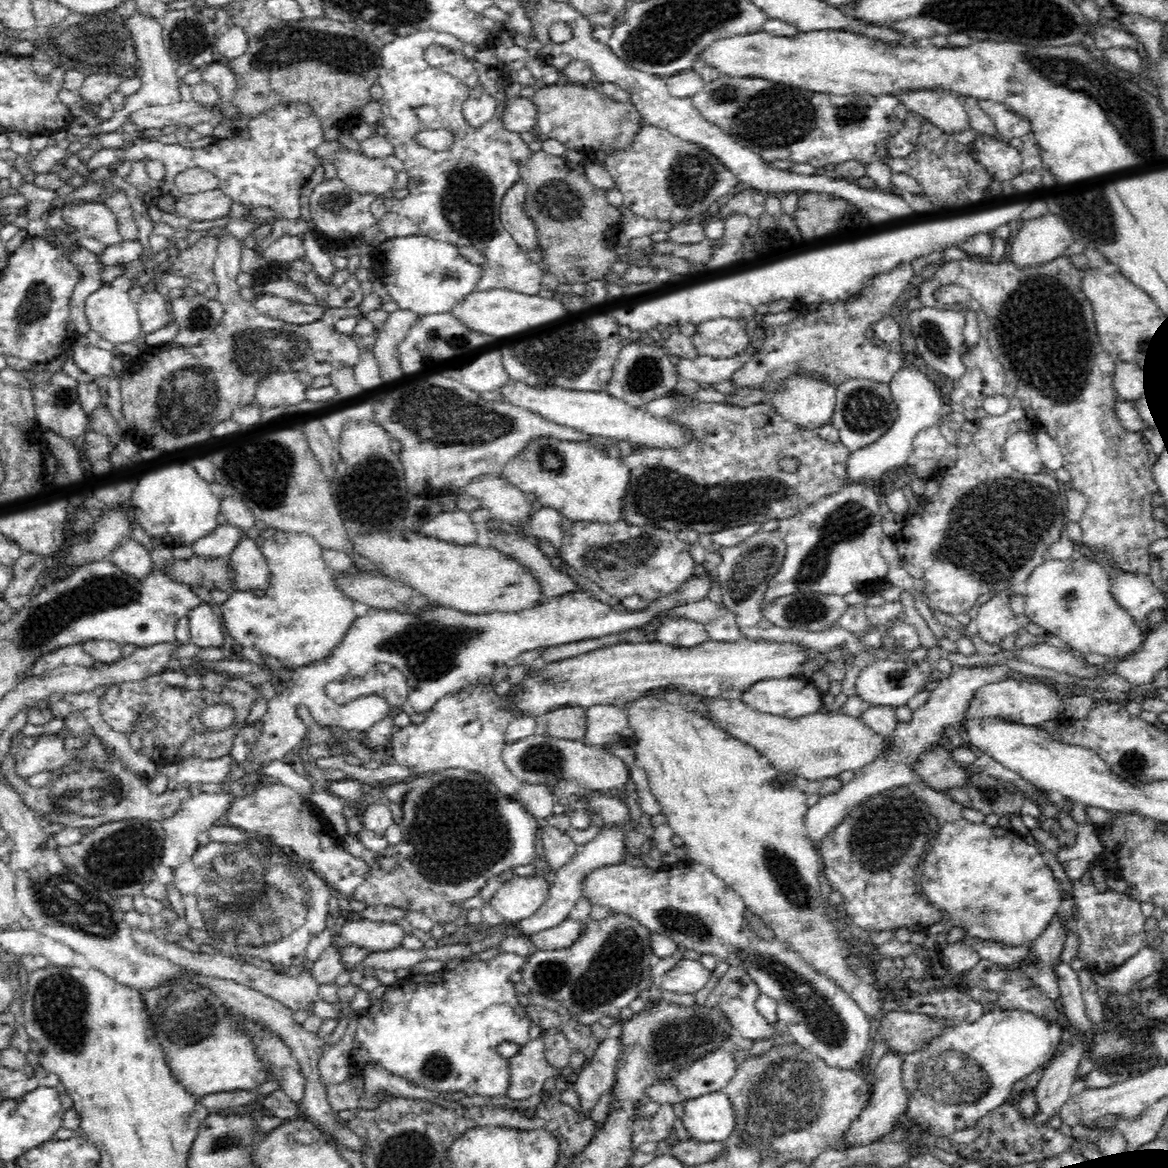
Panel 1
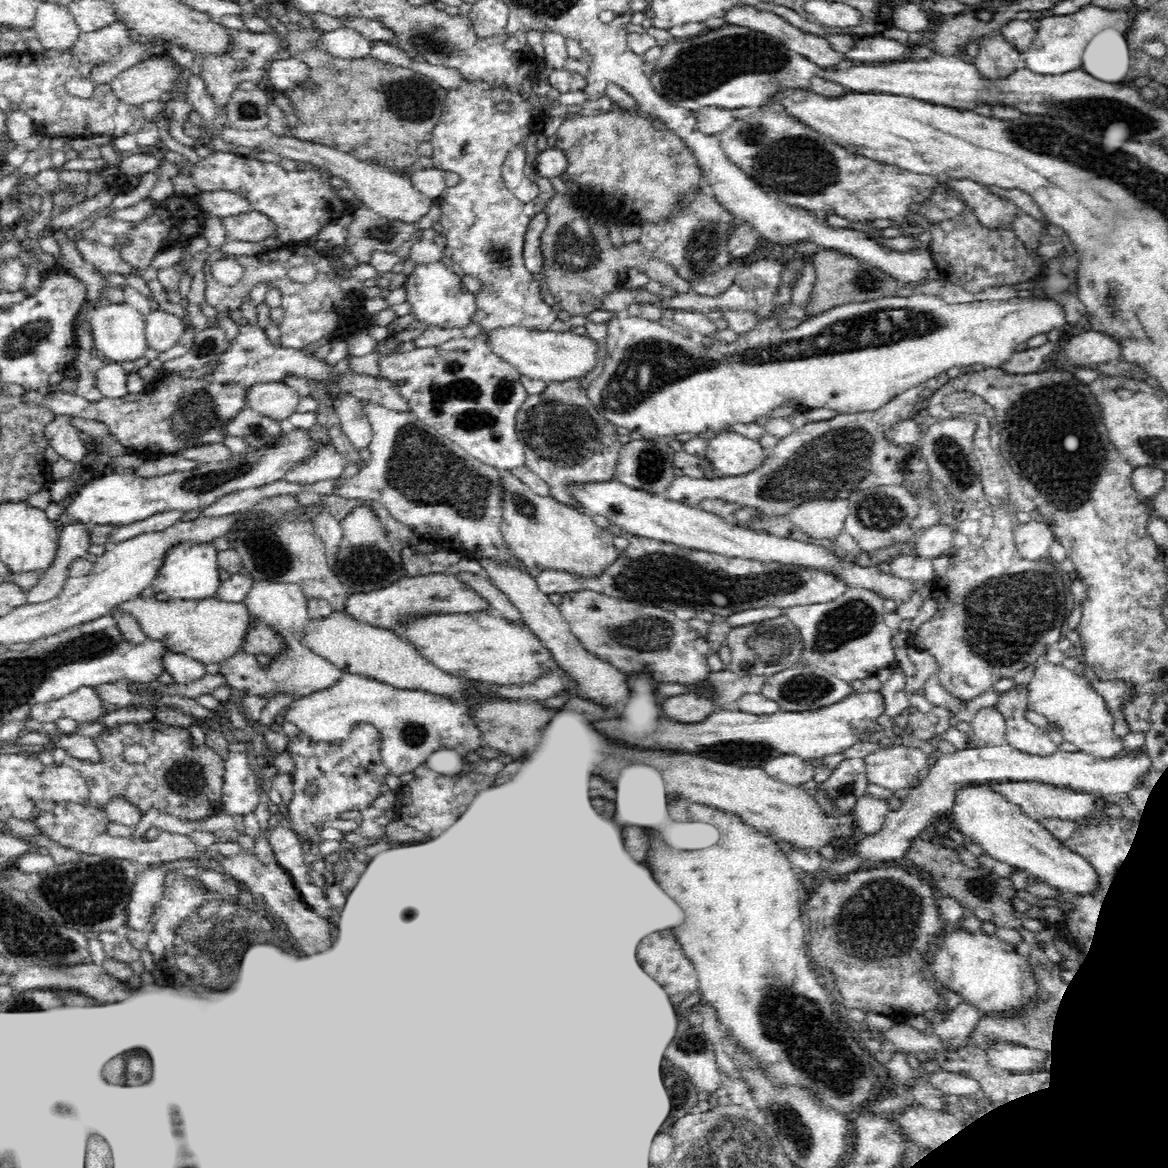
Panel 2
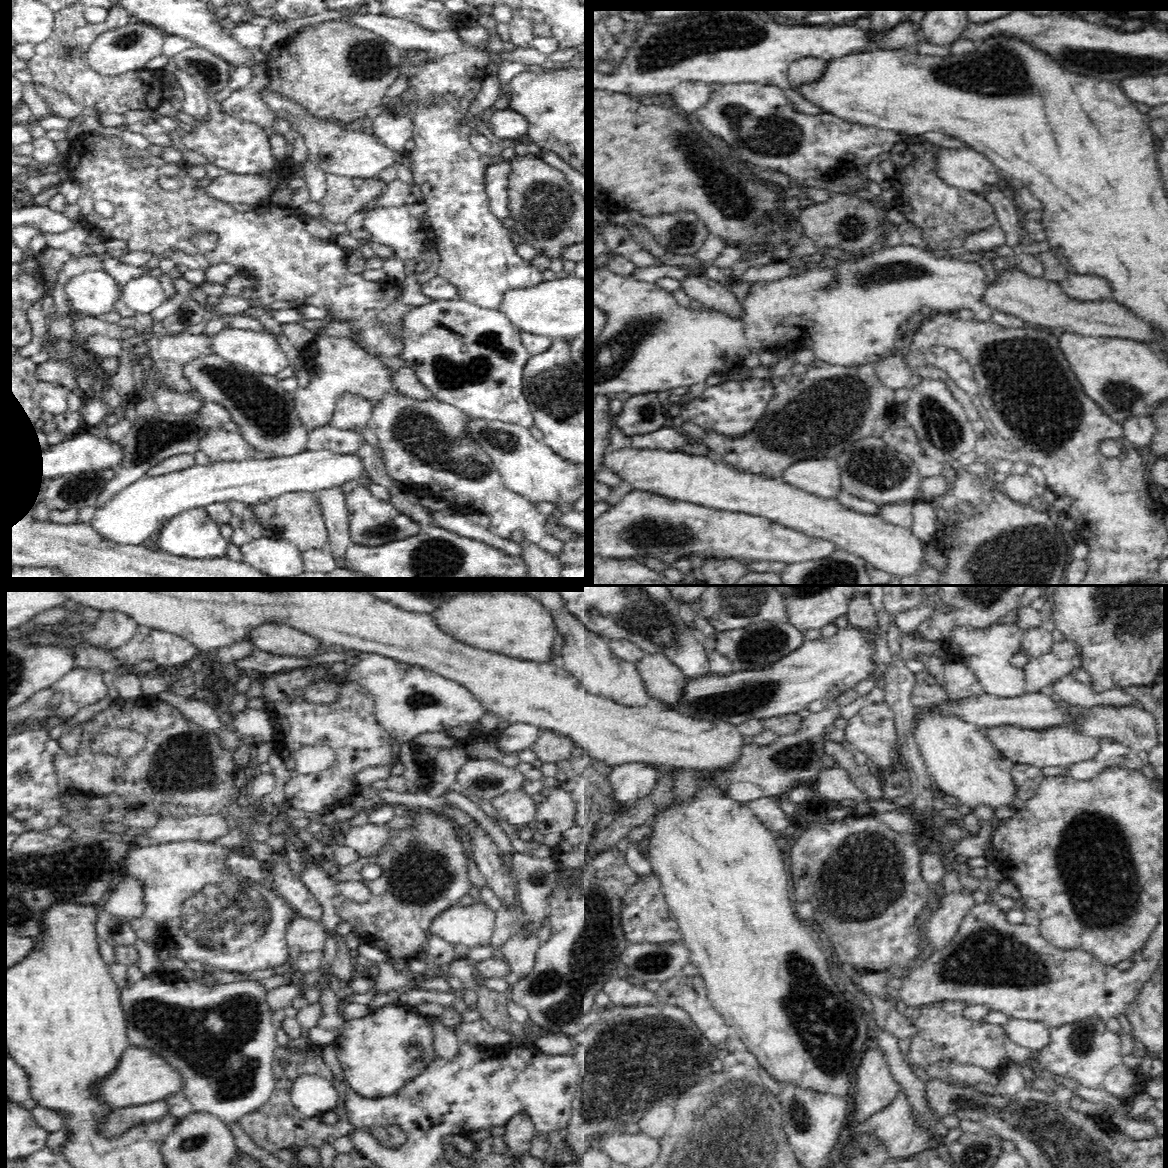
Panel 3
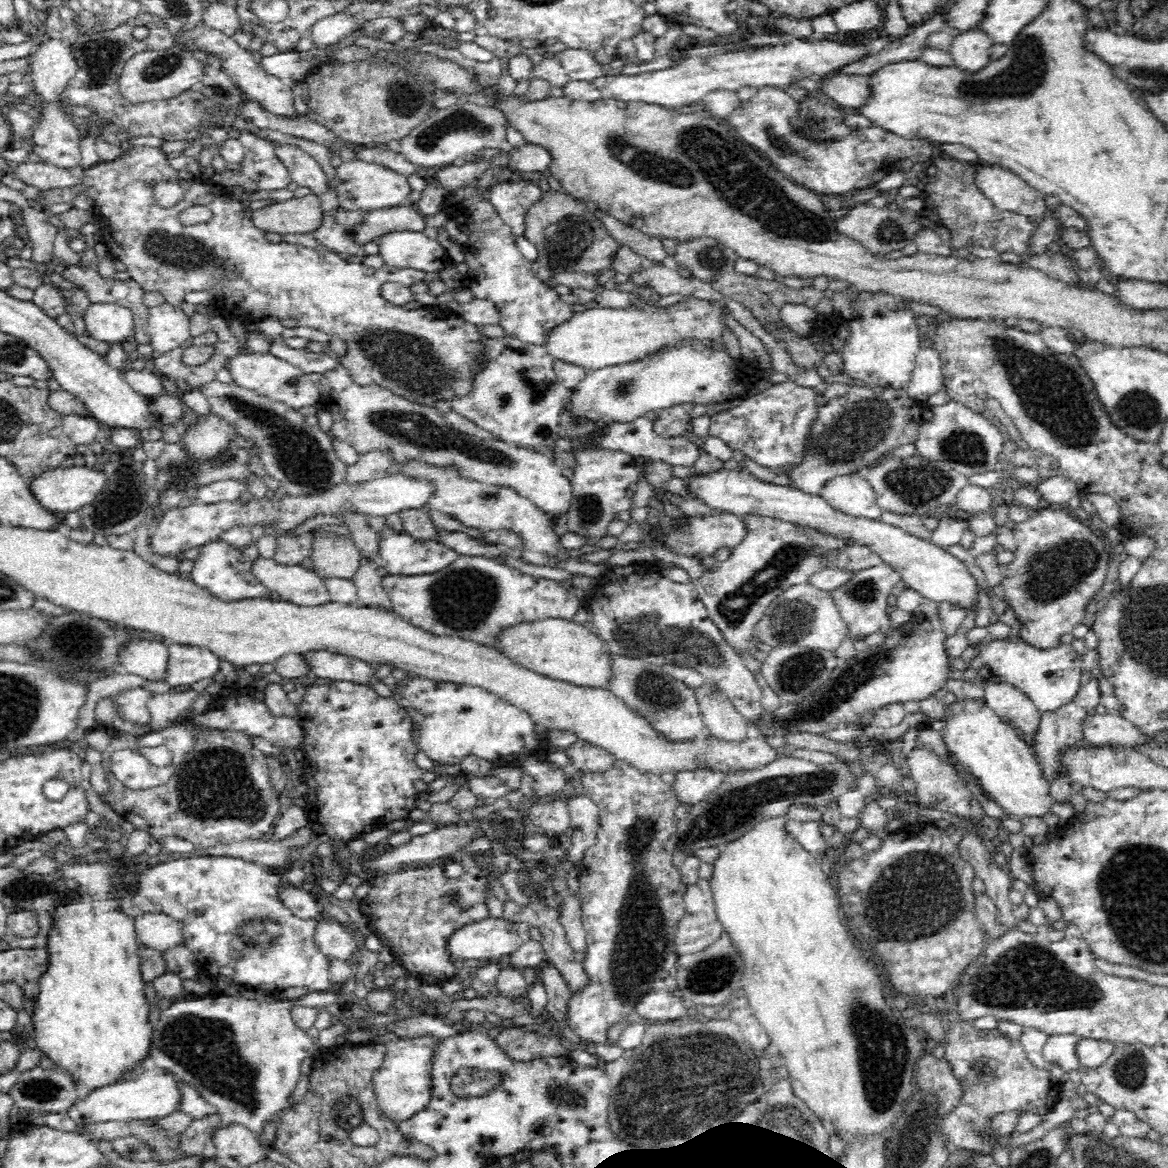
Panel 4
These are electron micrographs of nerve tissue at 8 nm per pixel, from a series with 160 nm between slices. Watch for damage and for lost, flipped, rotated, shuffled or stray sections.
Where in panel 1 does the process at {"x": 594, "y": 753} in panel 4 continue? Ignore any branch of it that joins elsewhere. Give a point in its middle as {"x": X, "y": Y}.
{"x": 562, "y": 723}

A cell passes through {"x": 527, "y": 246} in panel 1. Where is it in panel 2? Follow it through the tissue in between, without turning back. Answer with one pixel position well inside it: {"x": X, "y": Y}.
{"x": 534, "y": 260}

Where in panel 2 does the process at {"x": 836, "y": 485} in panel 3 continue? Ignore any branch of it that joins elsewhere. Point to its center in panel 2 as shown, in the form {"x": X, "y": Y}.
{"x": 819, "y": 518}

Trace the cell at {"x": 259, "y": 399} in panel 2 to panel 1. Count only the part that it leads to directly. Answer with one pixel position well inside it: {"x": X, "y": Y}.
{"x": 277, "y": 391}

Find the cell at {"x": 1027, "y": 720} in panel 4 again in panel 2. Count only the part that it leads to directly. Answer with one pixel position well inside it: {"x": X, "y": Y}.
{"x": 989, "y": 726}

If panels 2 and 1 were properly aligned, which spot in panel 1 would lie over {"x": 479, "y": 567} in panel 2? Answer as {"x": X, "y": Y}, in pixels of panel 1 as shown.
{"x": 489, "y": 505}

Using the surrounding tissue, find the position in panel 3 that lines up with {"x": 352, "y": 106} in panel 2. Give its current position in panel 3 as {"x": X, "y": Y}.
{"x": 304, "y": 66}

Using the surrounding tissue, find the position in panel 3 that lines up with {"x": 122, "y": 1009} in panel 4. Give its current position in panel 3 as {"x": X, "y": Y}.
{"x": 90, "y": 992}

